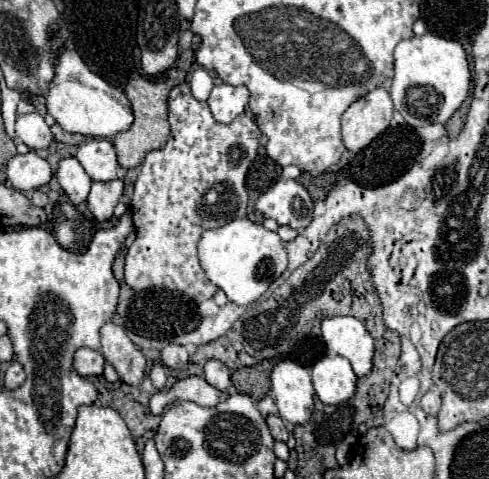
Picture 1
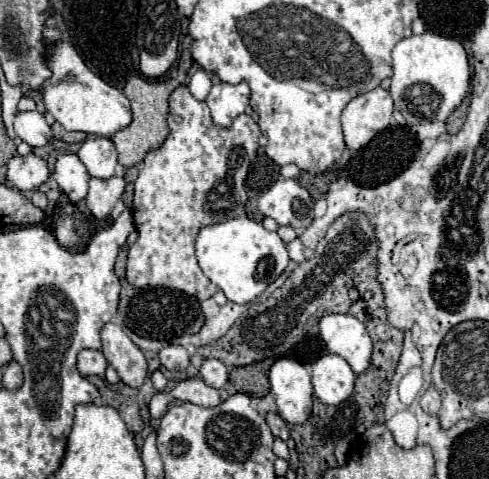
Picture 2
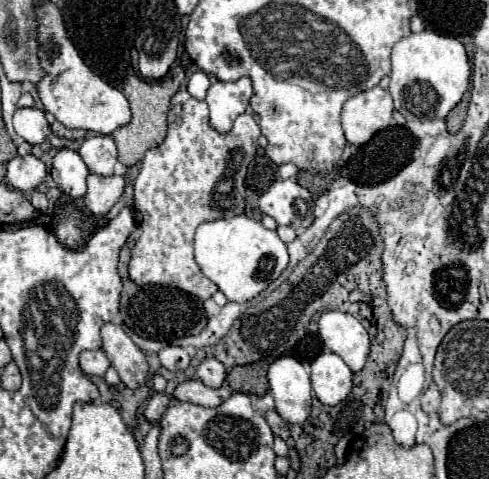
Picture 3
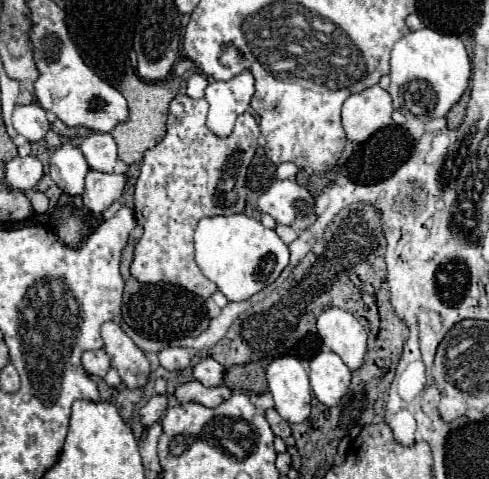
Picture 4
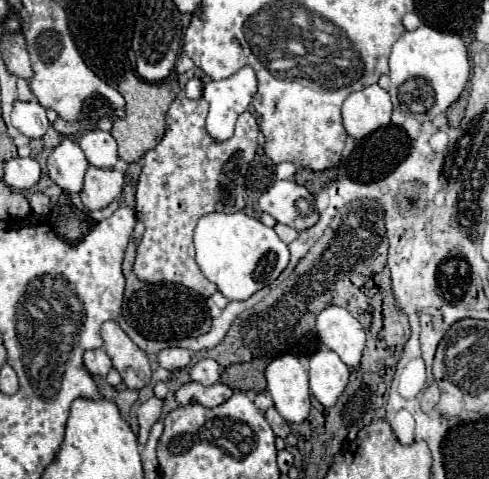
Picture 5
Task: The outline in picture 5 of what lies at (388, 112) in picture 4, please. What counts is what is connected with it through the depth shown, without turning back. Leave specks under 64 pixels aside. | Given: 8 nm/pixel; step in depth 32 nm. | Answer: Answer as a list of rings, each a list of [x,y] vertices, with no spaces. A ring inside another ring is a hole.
[[[378,84],[352,92],[342,104],[342,122],[354,140],[362,140],[374,130],[388,126],[392,116],[390,94]]]

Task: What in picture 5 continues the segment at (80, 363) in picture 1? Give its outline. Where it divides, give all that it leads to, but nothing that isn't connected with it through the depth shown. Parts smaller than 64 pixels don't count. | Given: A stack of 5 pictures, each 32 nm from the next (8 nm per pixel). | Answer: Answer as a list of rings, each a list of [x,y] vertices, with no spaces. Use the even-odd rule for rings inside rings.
[[[98,348],[98,350],[84,352],[84,366],[90,374],[104,378],[112,368],[112,362],[110,362],[110,356],[104,352],[104,348]]]

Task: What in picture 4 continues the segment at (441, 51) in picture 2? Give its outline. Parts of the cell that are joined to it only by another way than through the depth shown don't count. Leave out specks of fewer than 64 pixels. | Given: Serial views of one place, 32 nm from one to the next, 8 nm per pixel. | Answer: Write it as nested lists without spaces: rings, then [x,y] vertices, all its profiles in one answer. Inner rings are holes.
[[[430,28],[410,32],[400,38],[392,48],[390,78],[380,80],[382,88],[388,88],[394,108],[402,114],[412,114],[422,122],[446,116],[448,110],[460,100],[470,82],[470,60],[466,48],[458,36],[440,34]]]

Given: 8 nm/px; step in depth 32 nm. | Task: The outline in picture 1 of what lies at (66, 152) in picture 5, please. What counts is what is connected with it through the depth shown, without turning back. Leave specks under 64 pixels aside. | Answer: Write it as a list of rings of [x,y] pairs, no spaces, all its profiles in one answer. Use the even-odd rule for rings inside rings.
[[[68,156],[68,158],[60,160],[60,166],[56,170],[56,178],[58,178],[62,190],[68,194],[68,198],[74,206],[86,202],[92,180],[84,172],[84,168],[80,168],[80,162],[76,158]]]

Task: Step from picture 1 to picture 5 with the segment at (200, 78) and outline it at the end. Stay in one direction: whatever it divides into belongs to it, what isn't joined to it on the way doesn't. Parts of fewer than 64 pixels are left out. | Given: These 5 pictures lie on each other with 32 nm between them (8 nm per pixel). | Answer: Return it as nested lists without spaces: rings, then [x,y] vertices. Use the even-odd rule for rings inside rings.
[[[198,76],[190,78],[190,80],[186,82],[186,88],[184,88],[184,92],[186,92],[186,96],[188,96],[188,98],[192,98],[192,100],[196,100],[196,98],[202,98],[202,80],[200,80]]]

